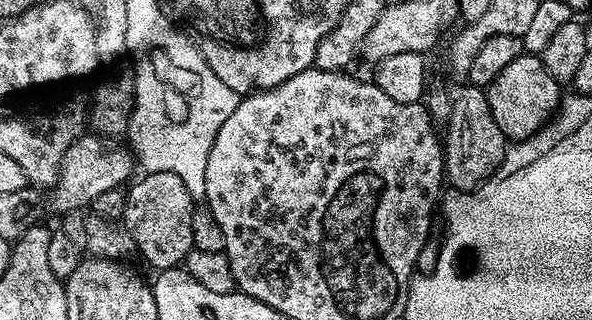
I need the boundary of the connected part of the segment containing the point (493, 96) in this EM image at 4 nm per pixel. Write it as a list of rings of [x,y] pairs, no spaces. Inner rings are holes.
[[[522,55],[509,63],[486,87],[490,112],[498,123],[502,135],[509,142],[525,141],[526,138],[535,135],[538,130],[544,128],[549,121],[556,116],[562,100],[561,82],[546,71],[543,60],[536,55]]]

